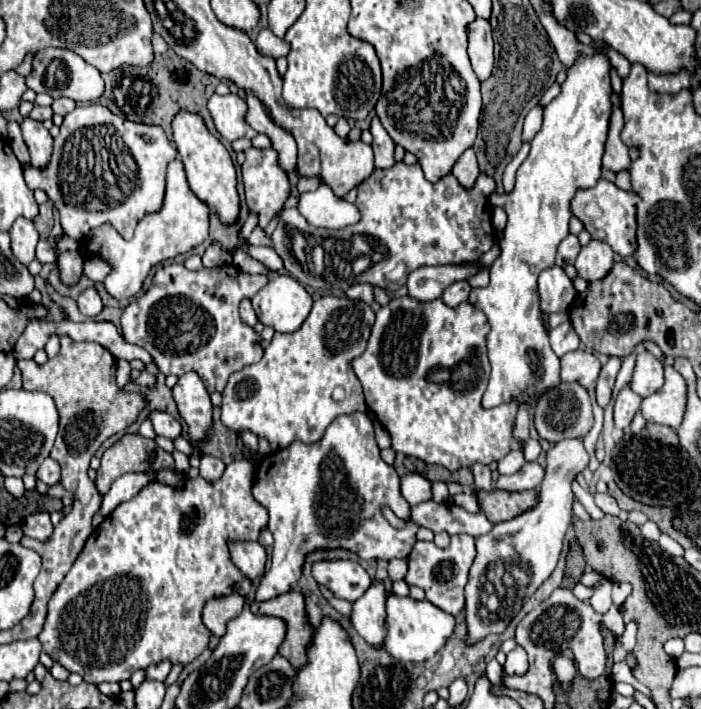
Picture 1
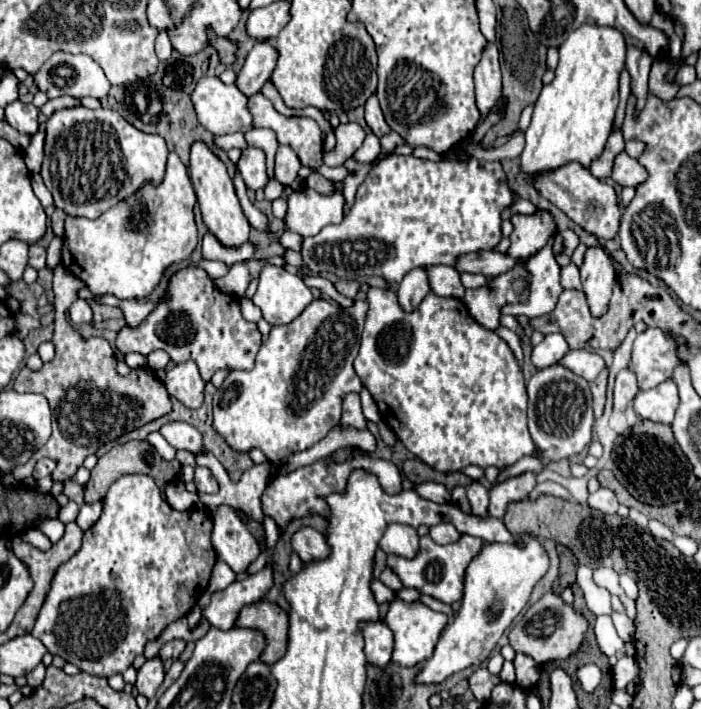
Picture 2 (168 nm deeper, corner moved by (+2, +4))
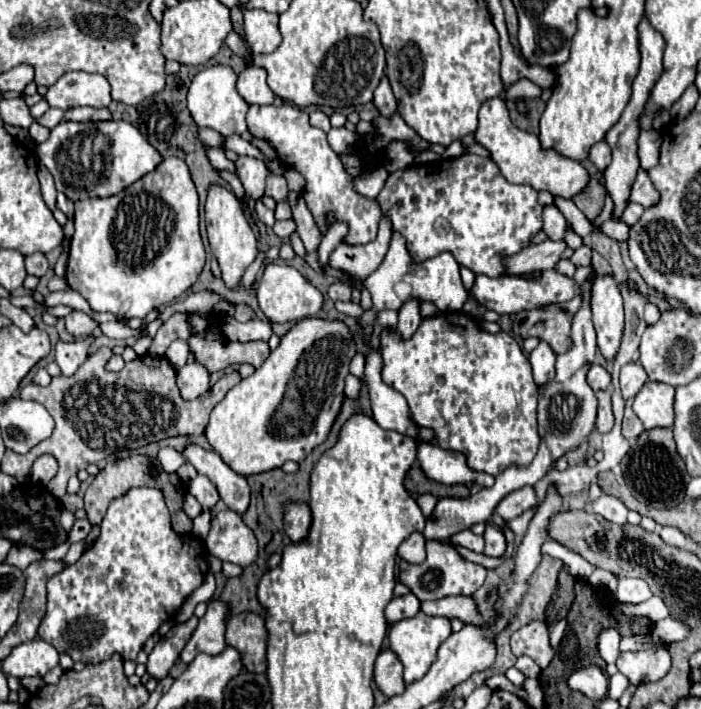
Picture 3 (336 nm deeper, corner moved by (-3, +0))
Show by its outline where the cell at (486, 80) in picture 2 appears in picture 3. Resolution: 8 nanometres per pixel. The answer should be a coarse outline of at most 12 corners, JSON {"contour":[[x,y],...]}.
{"contour":[[501,97],[479,109],[475,143],[509,183],[571,199],[581,163],[519,131]]}

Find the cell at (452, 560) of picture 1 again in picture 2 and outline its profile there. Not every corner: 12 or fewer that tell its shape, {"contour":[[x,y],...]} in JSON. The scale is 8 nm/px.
{"contour":[[420,539],[414,559],[388,555],[404,587],[446,605],[462,599],[464,569],[482,539]]}

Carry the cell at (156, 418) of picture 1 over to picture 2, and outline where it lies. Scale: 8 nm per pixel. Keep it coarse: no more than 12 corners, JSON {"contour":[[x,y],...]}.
{"contour":[[170,421],[160,435],[174,447],[202,451],[202,435],[186,421]]}

